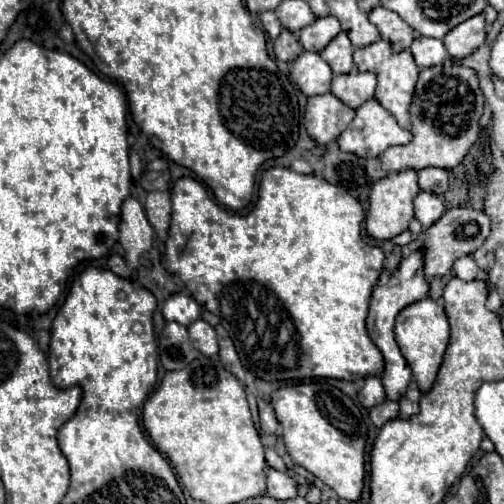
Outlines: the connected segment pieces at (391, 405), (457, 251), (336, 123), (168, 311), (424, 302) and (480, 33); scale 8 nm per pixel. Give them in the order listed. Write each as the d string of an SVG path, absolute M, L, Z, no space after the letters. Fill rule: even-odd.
M384 400L370 408L370 420L376 428L380 428L384 422L396 416L398 416L398 402L392 402L392 400Z
M452 208L452 210L446 210L436 224L432 224L418 238L414 238L410 242L410 250L422 250L426 278L444 276L450 272L456 258L468 256L474 250L478 250L484 244L488 234L490 234L490 218L484 212L474 208Z
M334 94L310 96L304 112L306 132L314 142L328 144L336 140L344 128L348 128L354 114L356 112L346 104L342 104ZM342 106L344 106L344 118L342 118Z
M186 294L170 296L162 310L166 320L174 320L184 326L190 326L192 322L196 322L200 318L200 312L202 312L200 304L192 296L186 296Z
M422 298L414 304L408 304L396 316L394 332L396 332L398 346L412 368L412 374L414 374L414 380L416 380L420 392L428 392L436 380L438 368L444 358L444 350L446 350L448 338L450 338L450 326L448 326L448 318L446 318L442 302L436 302L432 298Z
M484 14L472 16L472 20L466 20L464 24L458 24L452 32L444 36L444 46L448 54L456 60L462 60L470 56L476 48L480 48L486 40L486 24Z

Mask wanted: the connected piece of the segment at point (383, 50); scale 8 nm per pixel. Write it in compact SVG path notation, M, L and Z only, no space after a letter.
M378 40L366 48L358 48L354 50L354 64L360 72L374 72L378 78L378 86L376 86L376 100L398 120L398 124L404 130L410 130L410 102L414 96L414 86L420 74L420 68L414 62L414 56L404 50L400 54L394 54L390 44L384 40Z

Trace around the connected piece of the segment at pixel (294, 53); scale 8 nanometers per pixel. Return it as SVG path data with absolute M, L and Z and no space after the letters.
M282 30L280 36L274 40L274 54L282 62L294 62L302 52L304 52L304 48L296 40L296 36L288 30Z

